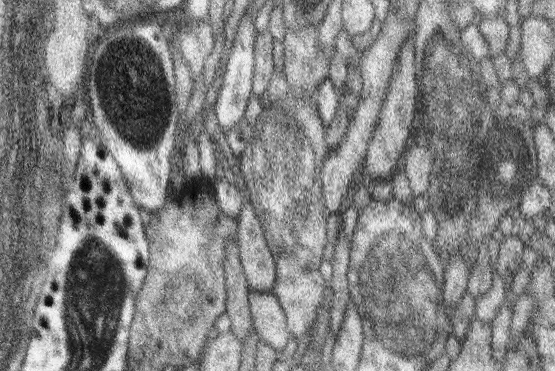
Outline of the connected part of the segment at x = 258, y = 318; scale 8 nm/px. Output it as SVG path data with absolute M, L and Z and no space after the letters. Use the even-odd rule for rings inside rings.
M248 289L247 301L252 328L259 342L270 346L275 352L282 351L292 337L287 332L284 313L274 294L270 290L254 292Z

